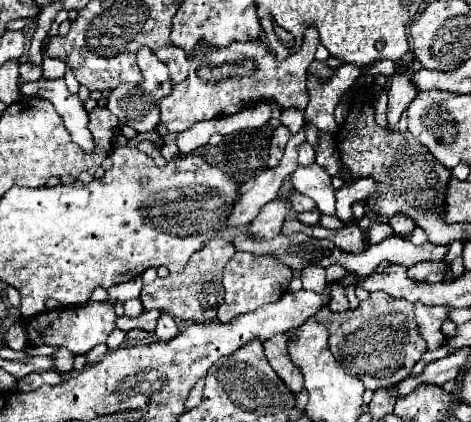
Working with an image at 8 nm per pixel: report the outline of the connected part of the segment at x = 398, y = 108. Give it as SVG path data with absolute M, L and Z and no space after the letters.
M399 71L391 77L391 85L387 91L389 105L387 105L387 131L397 131L397 123L409 103L417 97L415 87L411 87L411 73Z

